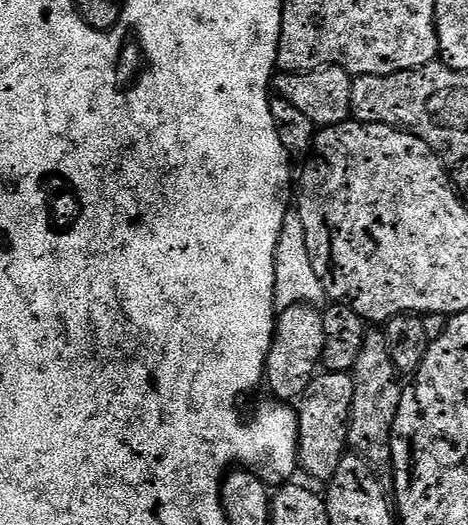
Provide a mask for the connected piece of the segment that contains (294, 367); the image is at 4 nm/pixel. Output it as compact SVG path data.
M304 303L286 305L278 313L275 320L274 336L265 356L263 380L265 386L276 395L276 399L289 402L300 397L301 392L309 385L314 374L315 366L324 355L325 327L321 312L313 310Z

